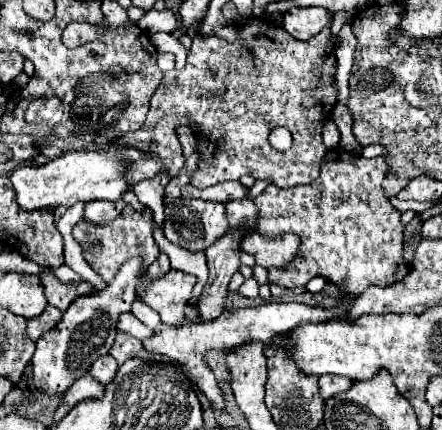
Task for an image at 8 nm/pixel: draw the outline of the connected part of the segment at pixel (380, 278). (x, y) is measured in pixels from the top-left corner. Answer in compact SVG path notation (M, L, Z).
M331 149L321 161L321 175L315 183L295 187L295 189L277 189L267 185L267 189L253 199L257 207L257 233L277 239L285 233L295 233L301 239L301 245L295 257L285 267L269 269L269 283L281 287L307 285L313 277L325 277L331 283L343 287L343 291L353 299L357 293L363 293L369 285L391 285L397 281L397 269L403 263L403 225L399 221L401 213L385 199L383 195L383 175L387 173L387 163L381 157L365 159L357 153L341 149Z

